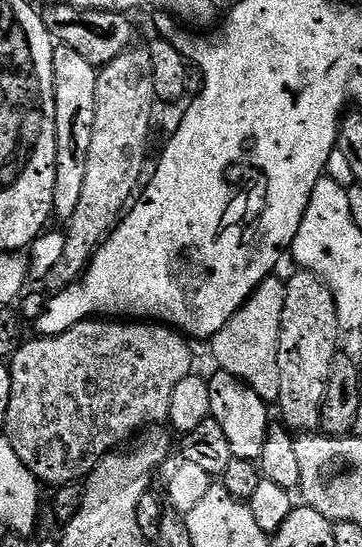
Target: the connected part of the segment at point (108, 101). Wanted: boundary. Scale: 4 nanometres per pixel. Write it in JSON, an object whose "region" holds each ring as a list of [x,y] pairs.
{"region":[[[132,45],[113,57],[113,61],[98,68],[98,73],[93,137],[89,141],[89,161],[85,165],[85,186],[81,189],[81,202],[77,204],[77,210],[65,223],[65,253],[61,253],[57,265],[53,265],[53,273],[49,273],[45,280],[45,286],[51,293],[63,291],[80,282],[92,255],[115,230],[144,178],[151,114],[157,108],[151,52],[146,46]]]}

